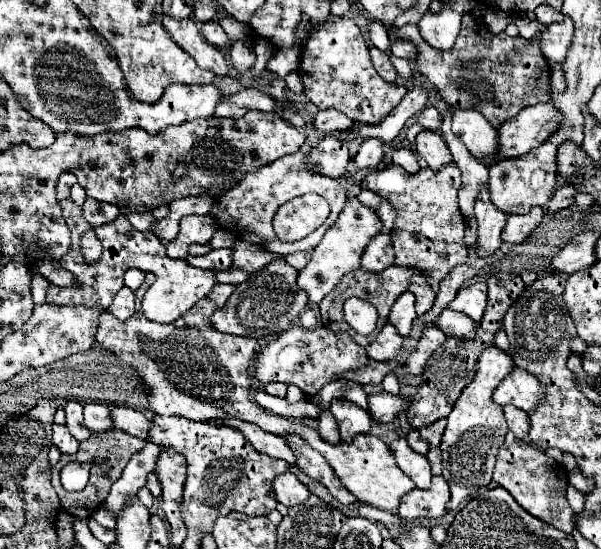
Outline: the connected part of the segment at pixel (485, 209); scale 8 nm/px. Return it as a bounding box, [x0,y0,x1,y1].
[474,185,506,257]

